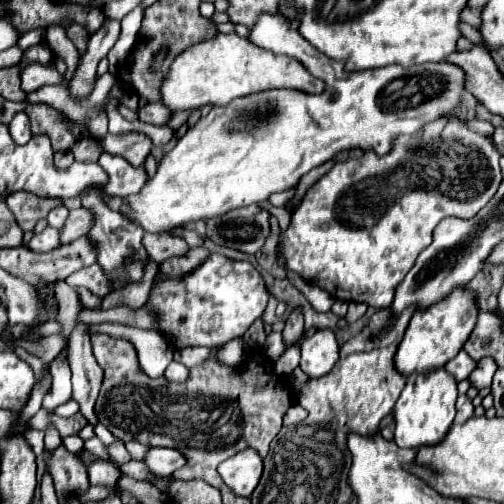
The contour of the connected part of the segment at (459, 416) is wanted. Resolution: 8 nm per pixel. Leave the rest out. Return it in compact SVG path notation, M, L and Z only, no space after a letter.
M459 395L456 402L456 423L464 423L468 419L468 415L474 413L474 407L472 407L472 401L466 397L466 395Z

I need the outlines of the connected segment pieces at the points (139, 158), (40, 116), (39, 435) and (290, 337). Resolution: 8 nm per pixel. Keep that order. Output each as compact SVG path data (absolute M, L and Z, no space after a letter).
M124 133L124 135L104 135L100 139L102 153L124 157L132 167L138 167L144 163L146 155L152 149L152 141L146 135L138 133Z
M28 105L26 115L30 117L32 123L32 133L34 135L48 135L52 141L54 151L66 151L76 139L70 135L64 115L48 105Z
M30 429L30 431L26 433L26 439L28 439L28 443L32 445L34 453L36 453L36 455L42 455L42 451L44 451L44 431Z
M294 309L290 313L290 317L288 317L288 321L286 321L284 331L282 331L286 345L290 347L302 333L304 333L304 317L302 317L302 311L300 309Z

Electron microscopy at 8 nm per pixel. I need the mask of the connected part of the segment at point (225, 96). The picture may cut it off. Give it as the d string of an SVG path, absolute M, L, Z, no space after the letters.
M218 33L212 39L186 47L170 65L160 85L160 101L170 113L200 109L204 105L226 105L236 97L266 89L298 89L310 95L324 91L324 83L312 77L296 59L262 51L236 33Z

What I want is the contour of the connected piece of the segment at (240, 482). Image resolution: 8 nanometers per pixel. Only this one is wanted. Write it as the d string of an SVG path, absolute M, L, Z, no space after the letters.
M244 449L218 465L222 481L240 497L250 497L262 477L262 459L254 449Z

